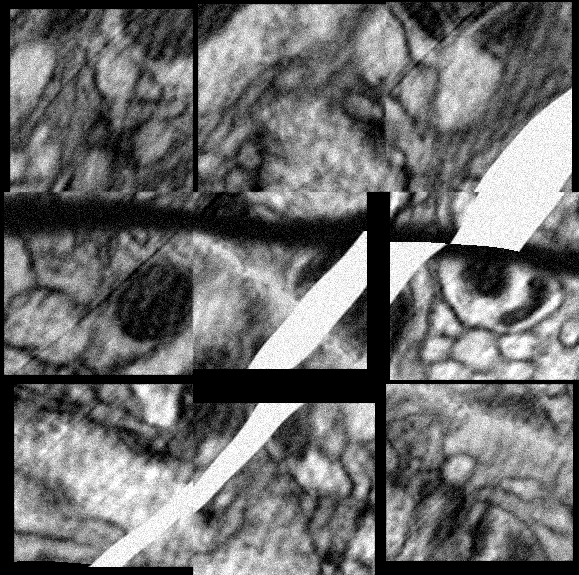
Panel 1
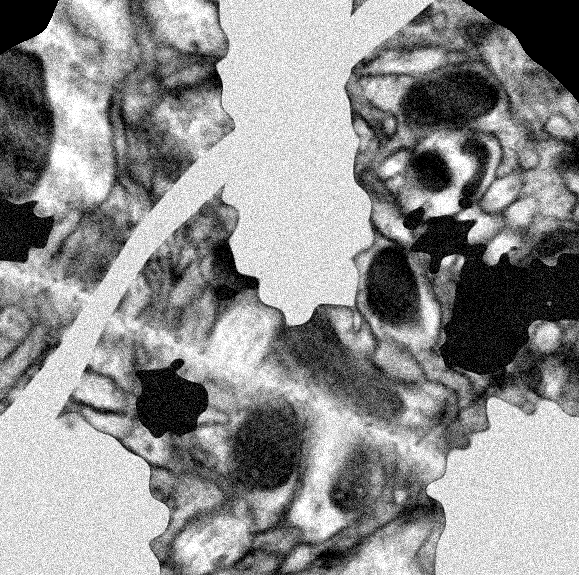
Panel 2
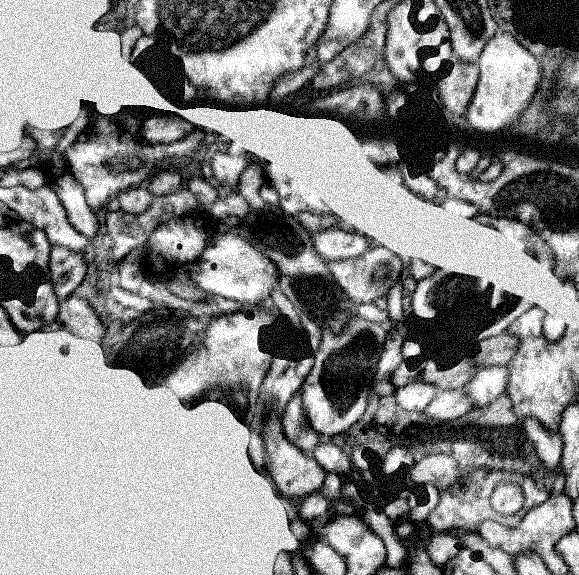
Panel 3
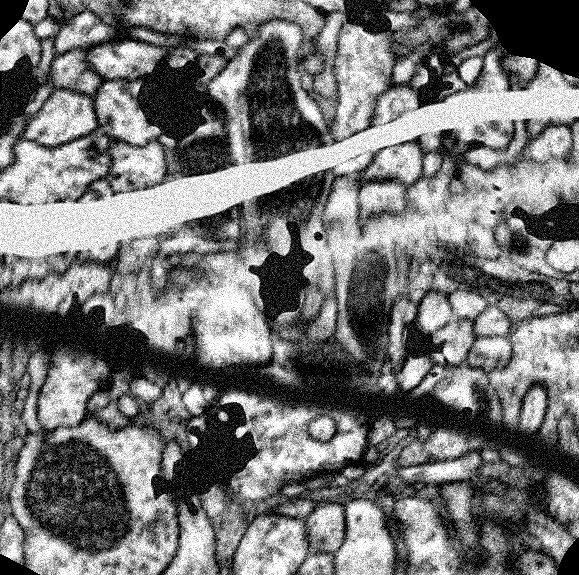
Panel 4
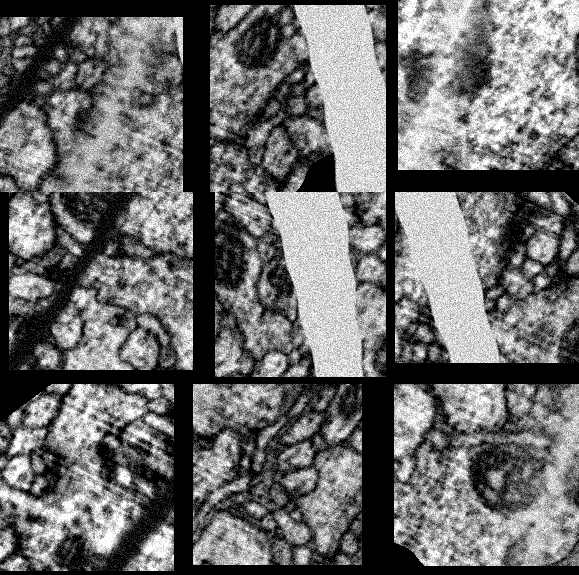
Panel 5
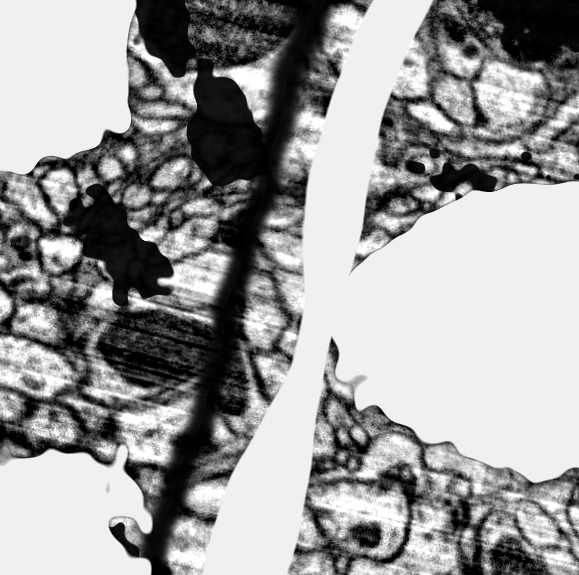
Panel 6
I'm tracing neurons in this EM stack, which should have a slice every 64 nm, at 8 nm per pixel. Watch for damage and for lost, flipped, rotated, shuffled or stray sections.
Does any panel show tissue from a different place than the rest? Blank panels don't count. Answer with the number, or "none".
5

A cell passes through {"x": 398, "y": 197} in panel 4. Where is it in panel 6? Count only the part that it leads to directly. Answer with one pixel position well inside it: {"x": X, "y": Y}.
{"x": 277, "y": 376}

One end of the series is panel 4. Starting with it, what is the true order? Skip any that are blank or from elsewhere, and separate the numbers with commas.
4, 3, 1, 2, 6

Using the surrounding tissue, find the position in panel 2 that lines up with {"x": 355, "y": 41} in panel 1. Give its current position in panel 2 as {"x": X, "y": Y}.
{"x": 146, "y": 32}

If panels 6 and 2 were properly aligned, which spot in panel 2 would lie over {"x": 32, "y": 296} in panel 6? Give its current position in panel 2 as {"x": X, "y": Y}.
{"x": 161, "y": 492}

